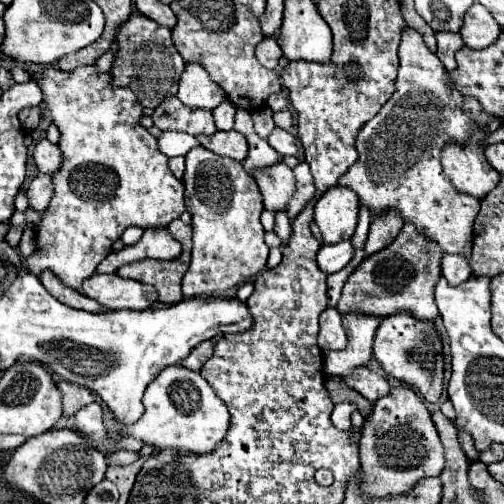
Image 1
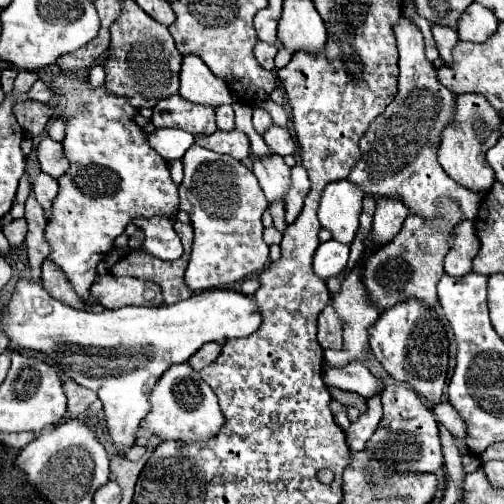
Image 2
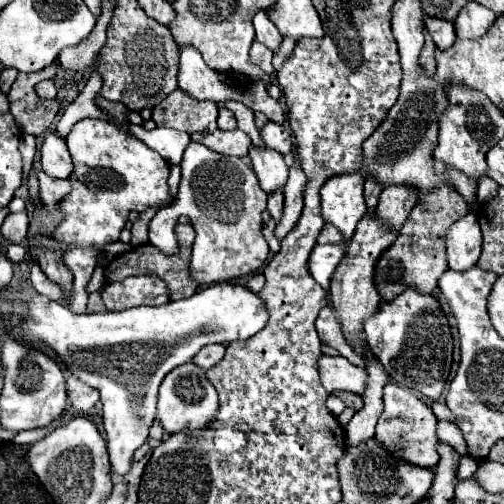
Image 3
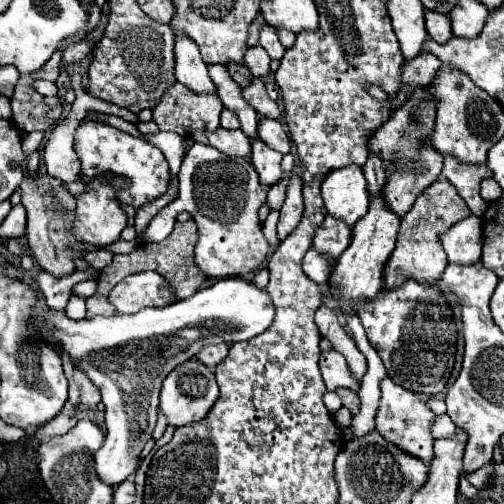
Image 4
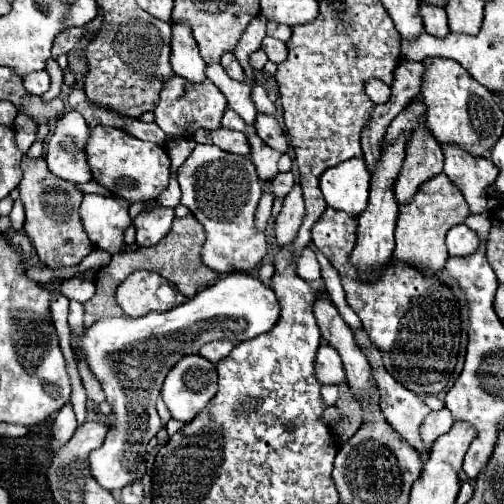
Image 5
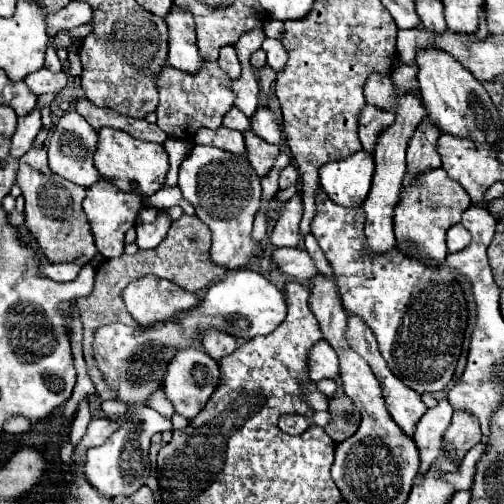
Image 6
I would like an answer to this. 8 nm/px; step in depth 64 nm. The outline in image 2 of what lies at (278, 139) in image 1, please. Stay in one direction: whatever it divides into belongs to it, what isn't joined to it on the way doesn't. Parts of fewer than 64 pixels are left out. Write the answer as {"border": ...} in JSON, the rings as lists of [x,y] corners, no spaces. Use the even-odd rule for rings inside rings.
{"border":[[[272,126],[266,134],[264,134],[266,144],[272,148],[274,154],[286,156],[286,154],[294,154],[296,144],[292,140],[292,134],[288,128],[280,128],[280,126]]]}

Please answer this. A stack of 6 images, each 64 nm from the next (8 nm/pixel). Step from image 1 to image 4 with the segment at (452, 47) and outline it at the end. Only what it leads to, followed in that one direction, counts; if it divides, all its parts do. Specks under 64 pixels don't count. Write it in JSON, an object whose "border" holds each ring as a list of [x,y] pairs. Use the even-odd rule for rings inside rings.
{"border":[[[426,10],[426,30],[430,34],[430,38],[438,44],[446,44],[454,34],[452,34],[452,24],[448,16],[440,16],[436,12],[428,12]]]}

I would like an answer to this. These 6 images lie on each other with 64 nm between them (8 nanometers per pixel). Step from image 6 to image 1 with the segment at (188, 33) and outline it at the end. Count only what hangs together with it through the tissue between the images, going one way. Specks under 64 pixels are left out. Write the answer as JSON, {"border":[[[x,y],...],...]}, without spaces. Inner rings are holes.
{"border":[[[196,62],[186,64],[176,98],[188,108],[202,110],[214,110],[220,102],[226,100],[224,92],[220,92],[220,86],[214,84],[210,76],[204,72],[204,68]]]}

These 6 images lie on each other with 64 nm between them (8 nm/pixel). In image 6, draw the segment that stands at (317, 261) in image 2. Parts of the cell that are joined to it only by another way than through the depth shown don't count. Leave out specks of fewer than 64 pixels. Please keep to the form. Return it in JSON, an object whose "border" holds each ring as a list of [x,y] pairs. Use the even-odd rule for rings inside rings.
{"border":[[[278,248],[274,252],[274,266],[298,282],[312,282],[318,276],[318,268],[304,248]]]}

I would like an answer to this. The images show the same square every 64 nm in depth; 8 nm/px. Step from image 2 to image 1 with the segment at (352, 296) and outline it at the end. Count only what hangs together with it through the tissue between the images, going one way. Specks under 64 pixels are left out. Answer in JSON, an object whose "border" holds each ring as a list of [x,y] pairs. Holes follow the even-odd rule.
{"border":[[[344,316],[342,324],[346,328],[348,346],[340,352],[328,352],[324,356],[324,368],[328,376],[348,376],[352,370],[370,362],[380,320],[374,316]]]}

